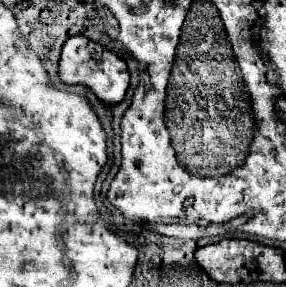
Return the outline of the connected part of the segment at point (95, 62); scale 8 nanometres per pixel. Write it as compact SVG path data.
M83 35L69 37L67 43L63 45L57 75L59 75L61 83L83 85L83 87L91 89L97 95L97 99L105 105L117 105L125 97L125 91L129 87L129 73L127 73L125 61L121 57L117 57L115 53L101 49L99 43L93 43L93 41L85 39Z

